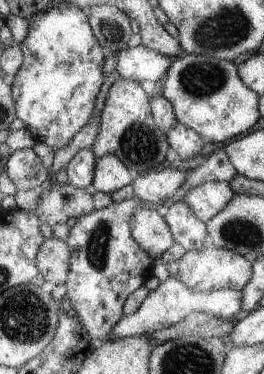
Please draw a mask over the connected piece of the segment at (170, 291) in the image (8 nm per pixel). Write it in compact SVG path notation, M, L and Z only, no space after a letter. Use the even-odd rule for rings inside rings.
M172 276L168 280L160 282L156 289L151 290L135 313L121 317L105 340L152 334L154 331L165 329L185 319L189 312L207 312L209 315L225 319L239 319L243 315L241 302L241 290L222 289L209 292L194 292L177 276Z

